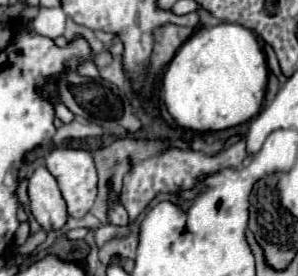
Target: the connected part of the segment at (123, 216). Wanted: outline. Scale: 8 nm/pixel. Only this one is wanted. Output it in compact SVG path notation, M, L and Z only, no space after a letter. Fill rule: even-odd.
M110 203L110 209L108 209L108 219L112 225L128 225L128 213L122 205L118 203Z

